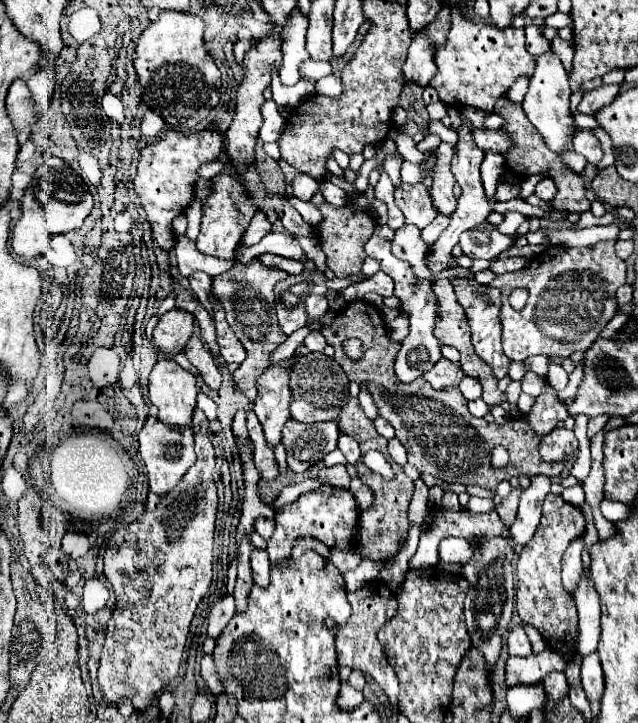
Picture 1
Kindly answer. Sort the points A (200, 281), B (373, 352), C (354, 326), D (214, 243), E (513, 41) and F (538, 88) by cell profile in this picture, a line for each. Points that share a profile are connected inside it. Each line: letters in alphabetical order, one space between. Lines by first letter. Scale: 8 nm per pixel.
A
B C
D
E
F

